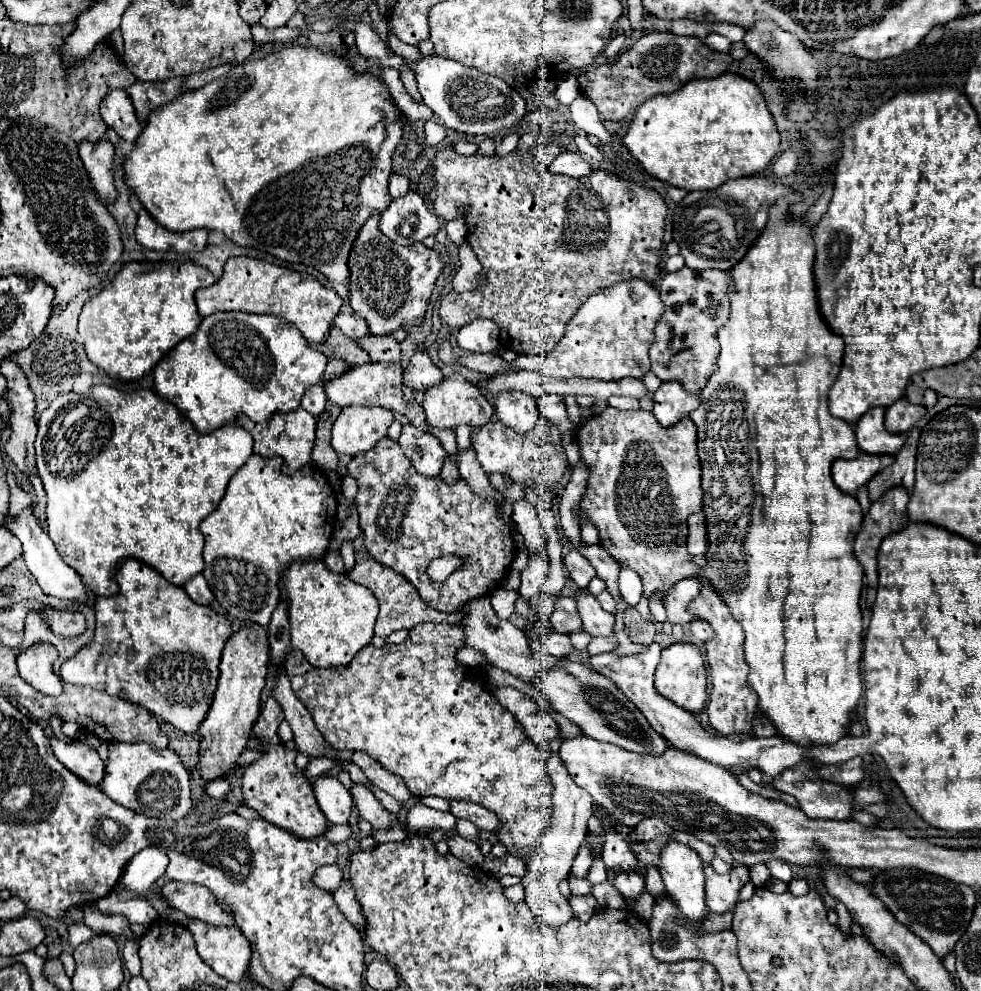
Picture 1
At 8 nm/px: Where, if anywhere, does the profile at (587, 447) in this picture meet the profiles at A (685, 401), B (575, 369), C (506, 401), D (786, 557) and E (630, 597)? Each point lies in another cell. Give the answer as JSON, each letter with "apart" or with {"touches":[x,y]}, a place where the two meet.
{"A":{"touches":[666,426]},"B":"apart","C":"apart","D":{"touches":[699,461]},"E":{"touches":[638,575]}}

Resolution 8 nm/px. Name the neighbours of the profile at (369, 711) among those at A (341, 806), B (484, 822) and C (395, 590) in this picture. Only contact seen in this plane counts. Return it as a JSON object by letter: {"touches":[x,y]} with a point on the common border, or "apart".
{"A":"apart","B":{"touches":[485,808]},"C":{"touches":[435,622]}}

